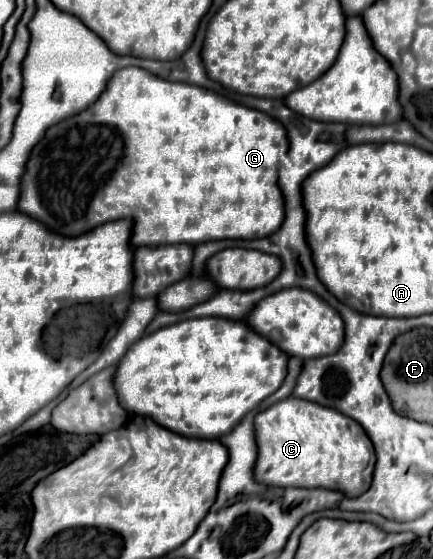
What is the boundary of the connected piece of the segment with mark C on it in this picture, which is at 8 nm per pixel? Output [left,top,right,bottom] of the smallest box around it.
[254,397,376,497]

